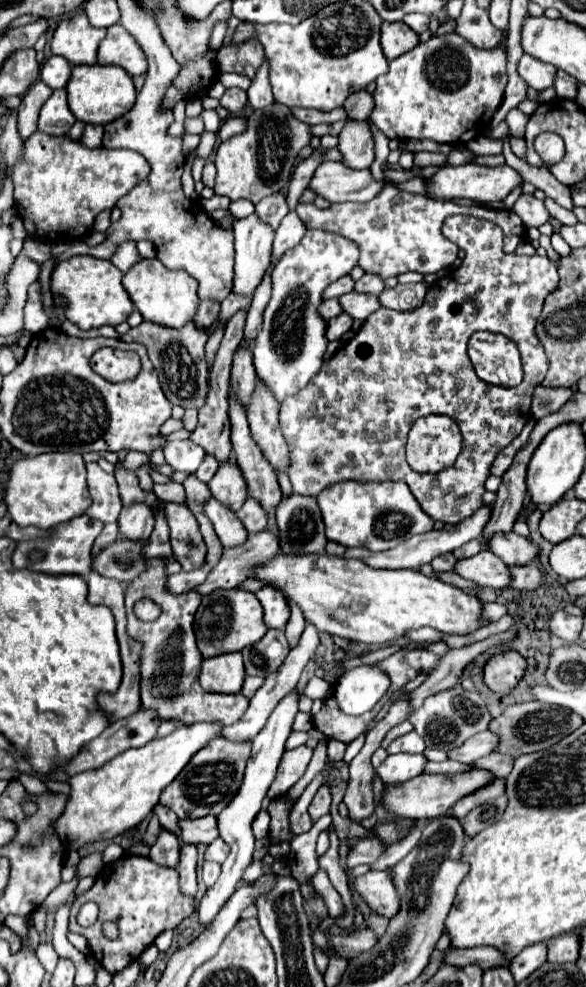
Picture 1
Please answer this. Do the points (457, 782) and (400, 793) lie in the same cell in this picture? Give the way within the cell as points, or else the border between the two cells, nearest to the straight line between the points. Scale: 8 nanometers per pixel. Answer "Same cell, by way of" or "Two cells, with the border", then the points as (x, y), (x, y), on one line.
Same cell, by way of (431, 794)

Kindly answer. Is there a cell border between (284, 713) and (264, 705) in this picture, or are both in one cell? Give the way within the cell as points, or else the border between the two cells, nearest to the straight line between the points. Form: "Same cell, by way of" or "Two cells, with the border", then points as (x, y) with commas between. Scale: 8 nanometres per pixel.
Two cells, with the border (251, 741), (264, 728), (264, 725), (268, 722), (268, 717), (276, 708), (276, 705), (292, 689), (296, 688)

